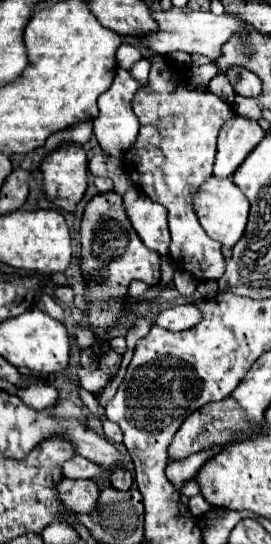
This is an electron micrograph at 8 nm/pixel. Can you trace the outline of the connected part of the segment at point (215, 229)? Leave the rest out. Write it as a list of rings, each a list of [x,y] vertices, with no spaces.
[[[212,176],[196,192],[194,210],[200,218],[200,224],[206,230],[206,234],[210,238],[218,240],[222,246],[232,248],[244,234],[244,228],[246,228],[246,222],[248,222],[248,212],[250,212],[250,202],[244,196],[244,192],[232,180],[218,180],[218,178]]]

